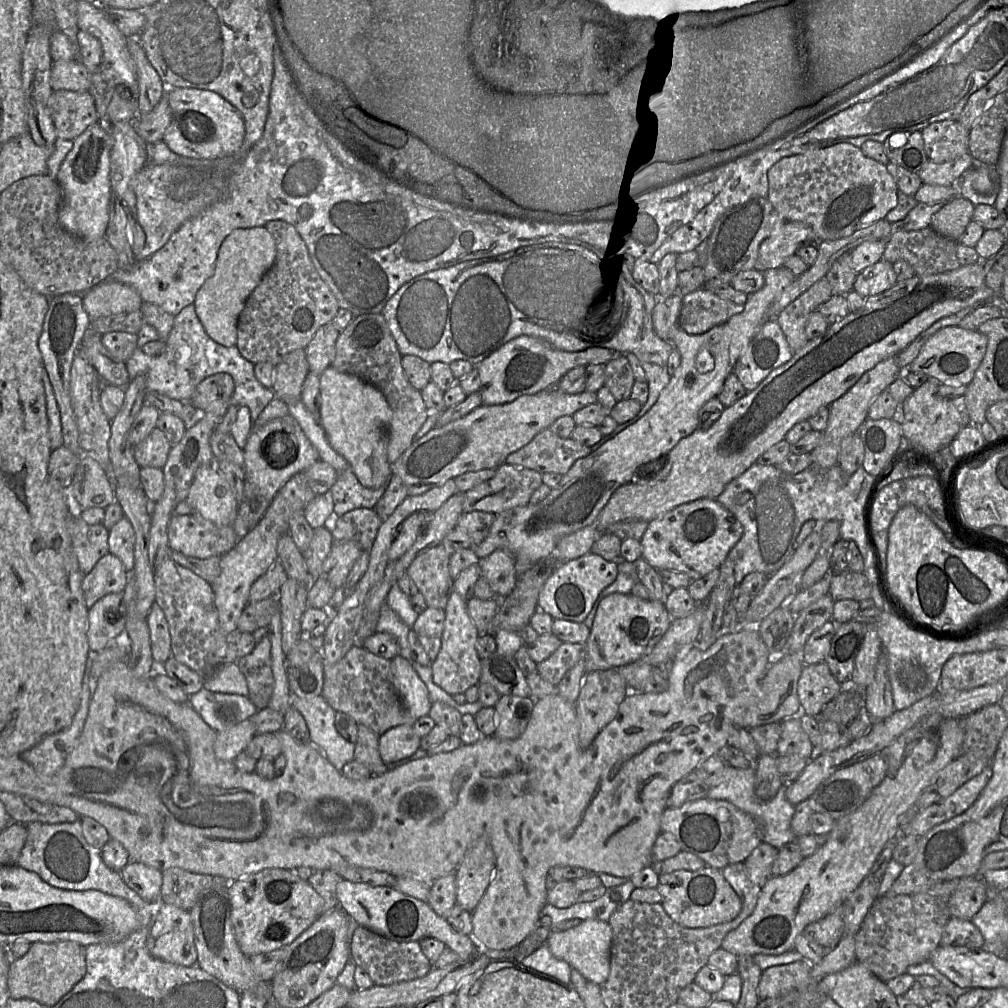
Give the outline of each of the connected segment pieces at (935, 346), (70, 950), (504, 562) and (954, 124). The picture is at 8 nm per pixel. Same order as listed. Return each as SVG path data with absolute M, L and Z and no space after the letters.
M946 326L926 340L917 357L905 369L922 372L929 377L928 379L935 379L941 384L968 385L985 356L987 343L986 335L978 330Z
M72 941L31 943L23 957L11 961L7 996L13 999L32 999L46 1006L54 1006L85 973L85 947L80 944Z
M495 550L490 555L480 558L478 565L497 598L504 598L514 590L518 574L514 558L508 551Z
M942 120L921 131L928 159L937 162L955 160L968 152L969 131L958 120Z

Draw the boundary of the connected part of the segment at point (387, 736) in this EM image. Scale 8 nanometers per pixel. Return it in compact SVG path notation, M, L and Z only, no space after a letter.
M395 726L380 735L379 753L384 762L393 763L415 753L420 748L420 741L413 726Z

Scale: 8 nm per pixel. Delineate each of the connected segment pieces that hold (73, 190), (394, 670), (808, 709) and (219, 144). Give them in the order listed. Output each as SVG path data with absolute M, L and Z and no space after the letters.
M98 122L90 125L73 141L73 147L55 176L62 190L59 222L67 232L79 238L98 239L106 233L112 195L110 180L112 145L111 136Z
M401 655L390 661L391 681L405 709L415 719L428 715L432 704L429 692L411 662Z
M825 662L805 664L797 685L801 713L819 716L826 704L841 690L841 683L833 676Z
M179 87L163 92L168 98L171 120L162 141L172 152L201 160L238 154L245 137L245 125L241 112L234 105L210 90Z

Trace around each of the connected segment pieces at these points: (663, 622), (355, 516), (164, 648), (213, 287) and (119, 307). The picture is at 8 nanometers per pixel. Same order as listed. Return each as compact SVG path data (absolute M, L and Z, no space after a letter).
M632 594L607 595L598 605L585 643L589 669L615 669L639 660L660 641L671 620L665 604L659 601L644 600Z
M358 508L338 517L334 521L332 535L335 541L354 540L363 551L368 551L382 523L375 508Z
M154 603L146 622L150 632L151 650L156 667L160 667L172 657L171 636L163 610Z
M265 226L238 228L223 240L214 273L200 287L193 302L205 332L213 341L225 347L236 346L238 317L276 256L275 241Z
M107 280L82 295L91 319L140 311L143 303L133 287L115 280Z

